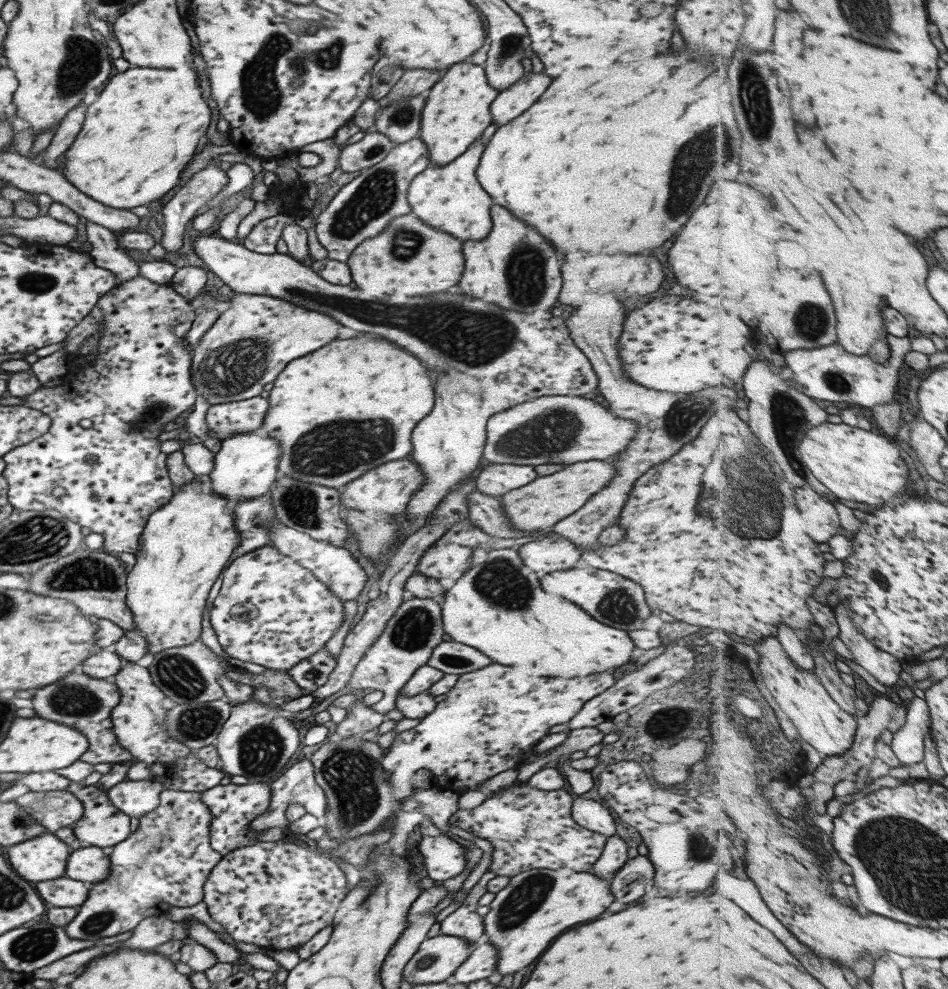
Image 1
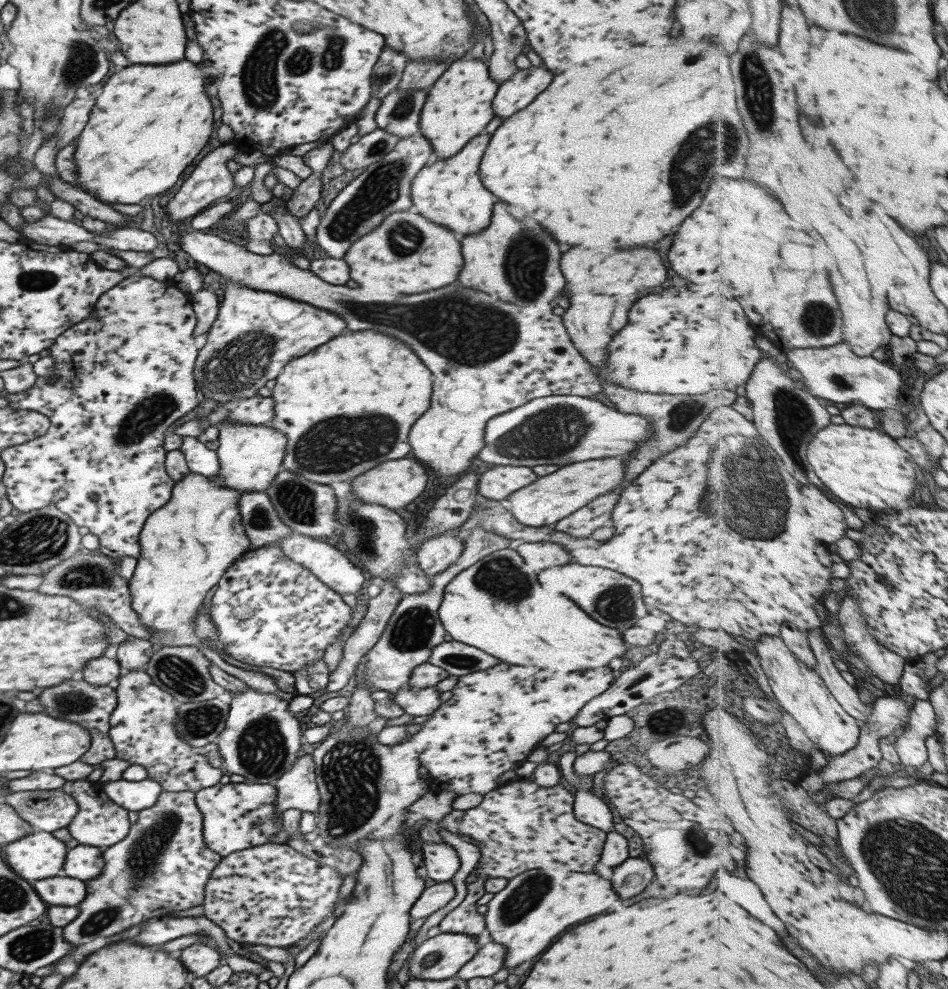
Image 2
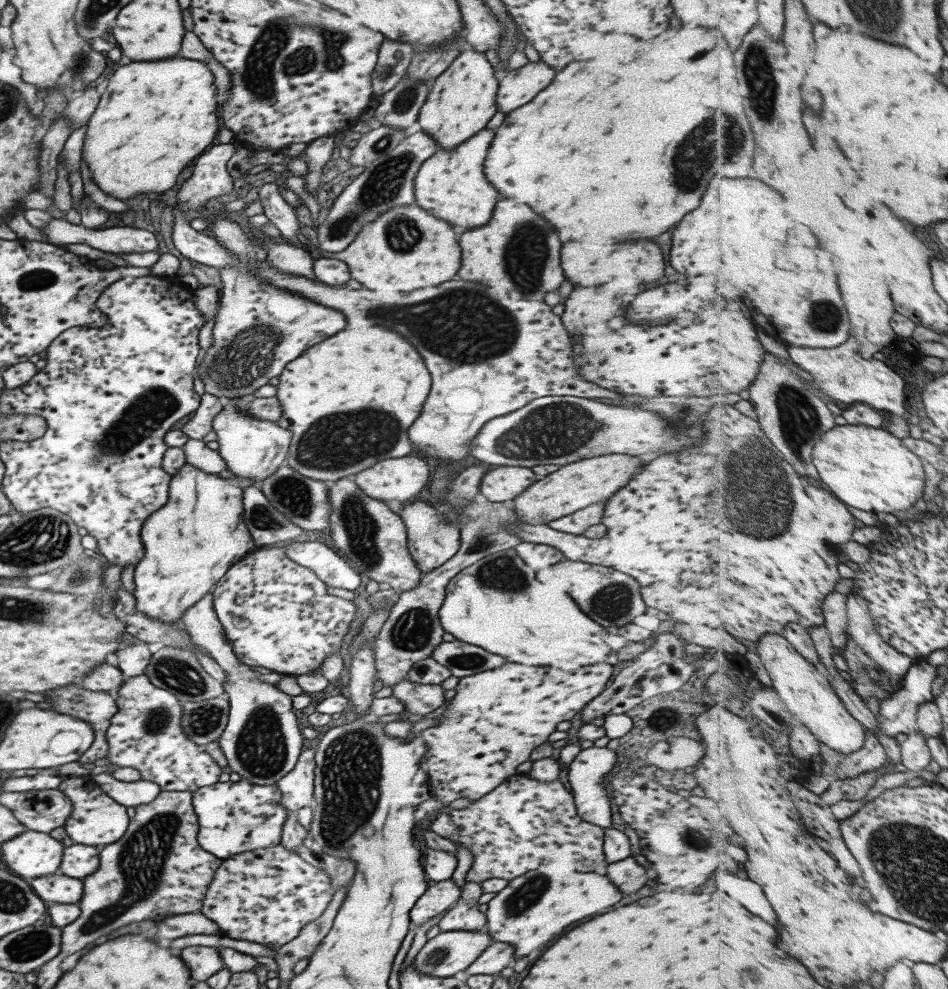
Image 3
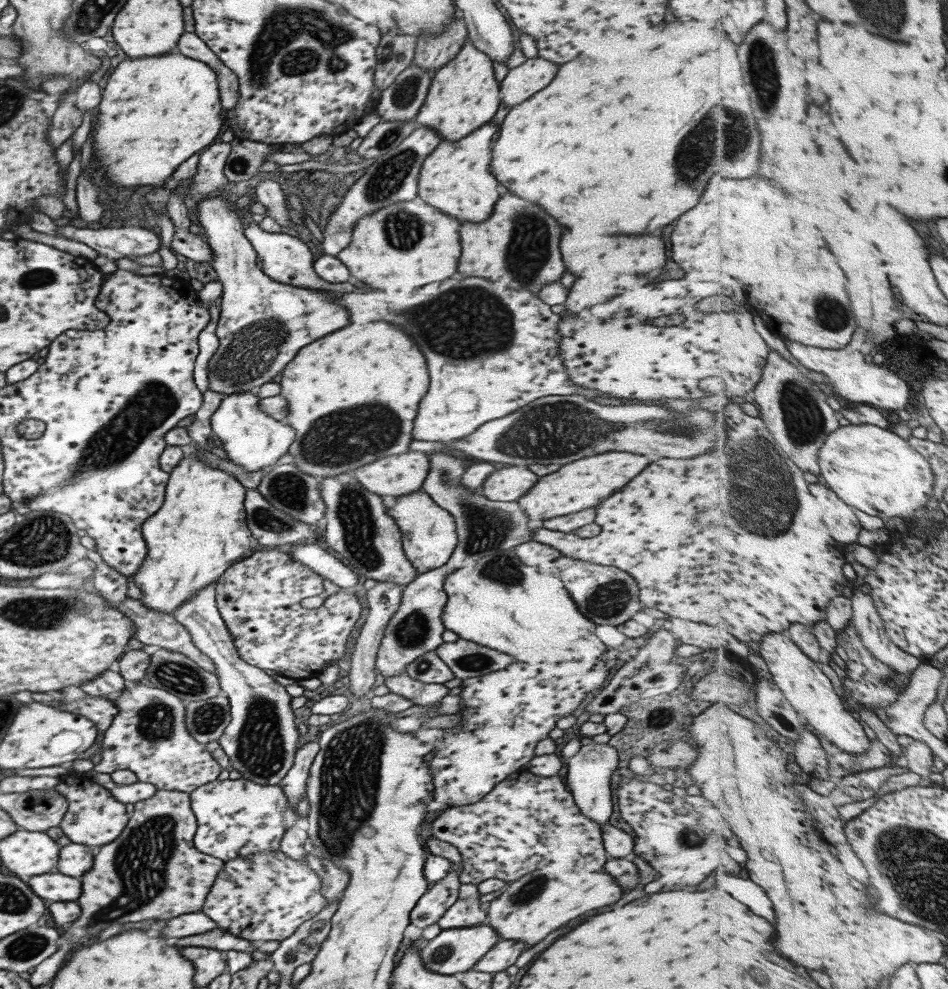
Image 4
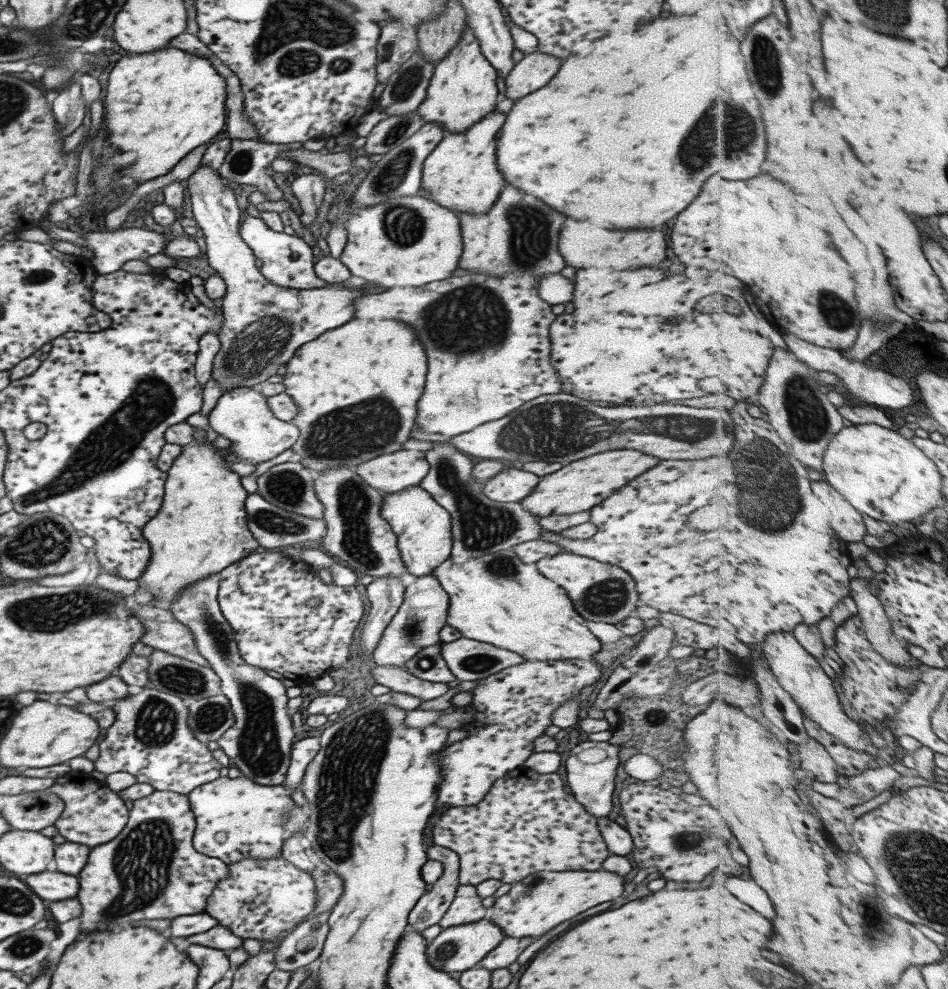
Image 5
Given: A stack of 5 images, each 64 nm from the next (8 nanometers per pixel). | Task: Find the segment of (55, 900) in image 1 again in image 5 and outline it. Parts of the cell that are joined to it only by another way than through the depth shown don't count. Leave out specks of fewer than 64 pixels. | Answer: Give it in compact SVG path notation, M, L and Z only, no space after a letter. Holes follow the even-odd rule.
M43 872L31 874L25 878L25 884L43 900L65 900L65 898L75 898L77 894L77 878L67 876L62 872Z

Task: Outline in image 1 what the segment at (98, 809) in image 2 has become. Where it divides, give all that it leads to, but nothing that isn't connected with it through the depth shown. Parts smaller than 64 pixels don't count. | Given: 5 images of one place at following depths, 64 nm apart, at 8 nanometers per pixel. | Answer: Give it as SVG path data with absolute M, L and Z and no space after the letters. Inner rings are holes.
M70 782L67 792L75 795L83 807L83 814L69 826L75 838L85 845L105 848L125 840L131 832L129 817L116 809L95 785Z

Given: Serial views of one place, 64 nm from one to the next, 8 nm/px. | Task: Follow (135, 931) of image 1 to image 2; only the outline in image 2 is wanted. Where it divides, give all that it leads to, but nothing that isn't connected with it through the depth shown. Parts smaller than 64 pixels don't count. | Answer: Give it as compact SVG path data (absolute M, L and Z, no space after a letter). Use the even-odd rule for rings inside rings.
M149 917L141 922L143 929L138 935L135 935L137 944L145 944L145 946L155 946L163 944L188 934L196 934L198 929L203 931L215 940L226 939L225 933L209 919L204 917L160 917L159 919Z

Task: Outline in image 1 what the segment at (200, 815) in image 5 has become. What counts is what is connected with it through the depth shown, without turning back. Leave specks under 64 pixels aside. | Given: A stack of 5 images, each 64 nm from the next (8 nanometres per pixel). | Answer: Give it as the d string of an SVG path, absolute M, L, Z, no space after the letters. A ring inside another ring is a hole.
M246 783L226 785L217 784L200 793L201 802L207 807L210 814L211 826L208 837L210 847L225 856L228 852L241 849L254 843L258 835L255 831L247 831L247 826L256 816L263 814L270 801L270 785L265 783Z

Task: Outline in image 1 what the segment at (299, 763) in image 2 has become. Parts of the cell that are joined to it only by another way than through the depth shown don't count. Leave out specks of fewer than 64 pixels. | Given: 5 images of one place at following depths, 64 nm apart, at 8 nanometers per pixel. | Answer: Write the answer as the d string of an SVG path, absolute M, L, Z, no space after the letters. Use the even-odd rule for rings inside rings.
M303 759L297 761L284 770L281 776L278 776L276 780L270 784L270 801L268 808L263 814L251 820L251 823L247 826L247 831L259 833L273 827L287 827L284 812L286 806L289 806L289 804L300 804L307 814L313 815L318 820L321 820L325 814L325 797L319 785L314 781L314 768L310 760Z

